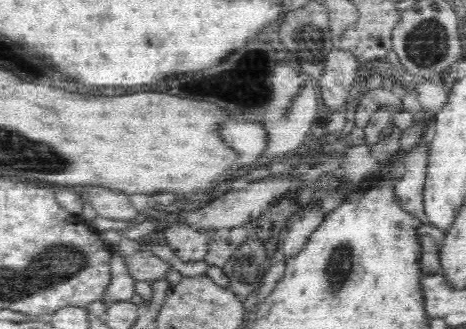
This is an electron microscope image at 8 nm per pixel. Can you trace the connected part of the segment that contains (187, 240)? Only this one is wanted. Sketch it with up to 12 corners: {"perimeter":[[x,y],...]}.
{"perimeter":[[182,225],[164,230],[179,262],[203,260],[211,231]]}

